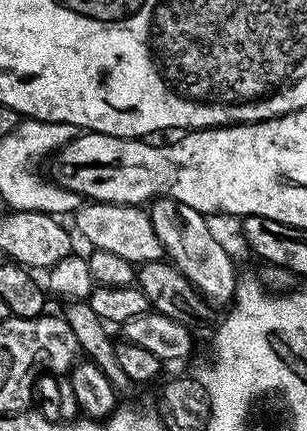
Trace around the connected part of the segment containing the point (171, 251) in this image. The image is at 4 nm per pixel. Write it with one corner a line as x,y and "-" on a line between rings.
155,197
149,202
148,212
152,227
160,239
165,256
188,278
199,293
215,306
229,306
235,300
239,278
234,277
234,261
230,253
218,242
210,230
207,218
188,203
180,203
171,197

